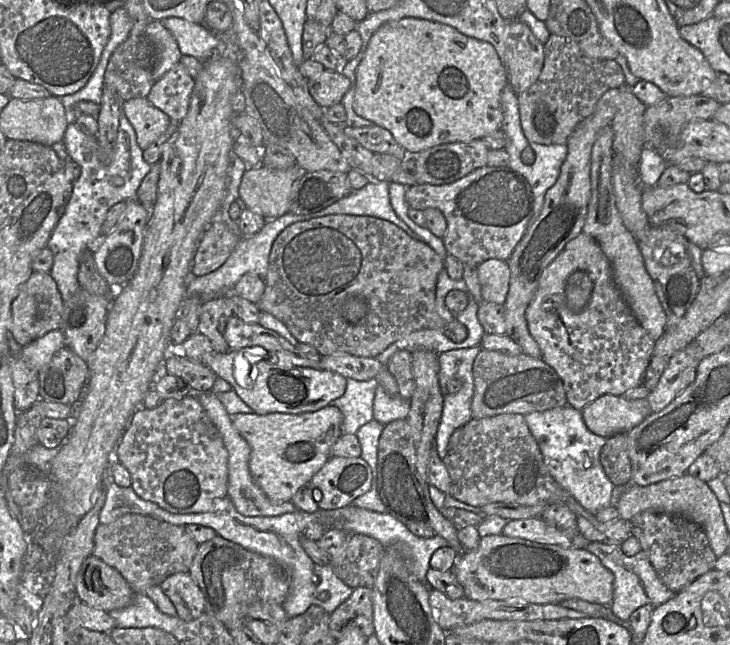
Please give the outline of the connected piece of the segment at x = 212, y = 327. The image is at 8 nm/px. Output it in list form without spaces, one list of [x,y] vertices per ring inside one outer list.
[[[227,295],[211,298],[202,303],[198,332],[210,340],[214,352],[230,351],[224,338],[224,331],[228,320],[233,315],[232,303]]]

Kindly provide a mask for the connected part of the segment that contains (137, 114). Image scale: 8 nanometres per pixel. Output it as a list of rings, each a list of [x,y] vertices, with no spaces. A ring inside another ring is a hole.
[[[134,98],[123,103],[123,113],[132,124],[137,143],[147,149],[168,129],[170,117],[155,107],[147,98]]]

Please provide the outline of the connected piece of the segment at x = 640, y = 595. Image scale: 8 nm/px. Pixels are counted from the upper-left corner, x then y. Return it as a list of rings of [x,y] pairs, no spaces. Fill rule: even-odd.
[[[590,542],[586,549],[597,556],[601,563],[614,575],[614,596],[610,605],[612,612],[624,621],[628,621],[631,614],[644,605],[657,607],[674,597],[672,592],[661,581],[654,570],[647,553],[643,550],[634,556],[626,556],[619,545],[609,545],[601,542]]]

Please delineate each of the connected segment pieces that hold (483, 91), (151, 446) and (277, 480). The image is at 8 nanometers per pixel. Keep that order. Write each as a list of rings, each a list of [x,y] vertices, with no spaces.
[[[401,18],[384,23],[371,36],[356,68],[353,109],[390,131],[408,155],[415,156],[437,145],[482,139],[501,130],[501,93],[507,83],[508,73],[489,42],[466,36],[440,22]]]
[[[194,394],[163,400],[153,409],[137,409],[117,444],[114,460],[128,470],[131,487],[139,497],[171,513],[207,512],[215,499],[227,496],[228,452]]]
[[[332,405],[301,414],[269,413],[231,415],[232,423],[251,447],[249,470],[255,483],[274,502],[291,502],[295,493],[316,474],[331,457],[330,449],[342,435],[343,415]]]

